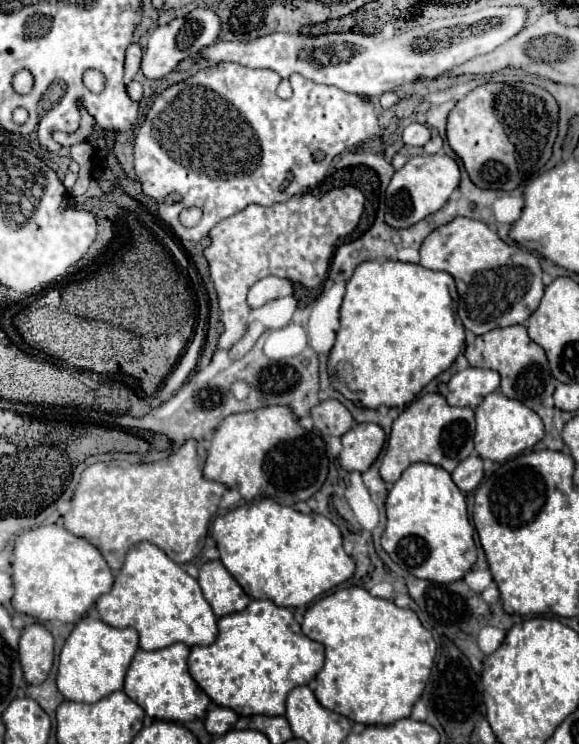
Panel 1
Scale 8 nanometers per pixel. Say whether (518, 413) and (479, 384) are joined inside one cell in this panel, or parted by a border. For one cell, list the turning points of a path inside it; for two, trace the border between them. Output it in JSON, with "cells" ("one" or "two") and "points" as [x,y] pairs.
{"cells":"two","points":[[474,410],[481,404],[481,401],[485,399],[487,395],[489,395],[489,393],[493,393],[493,391],[500,390]]}

